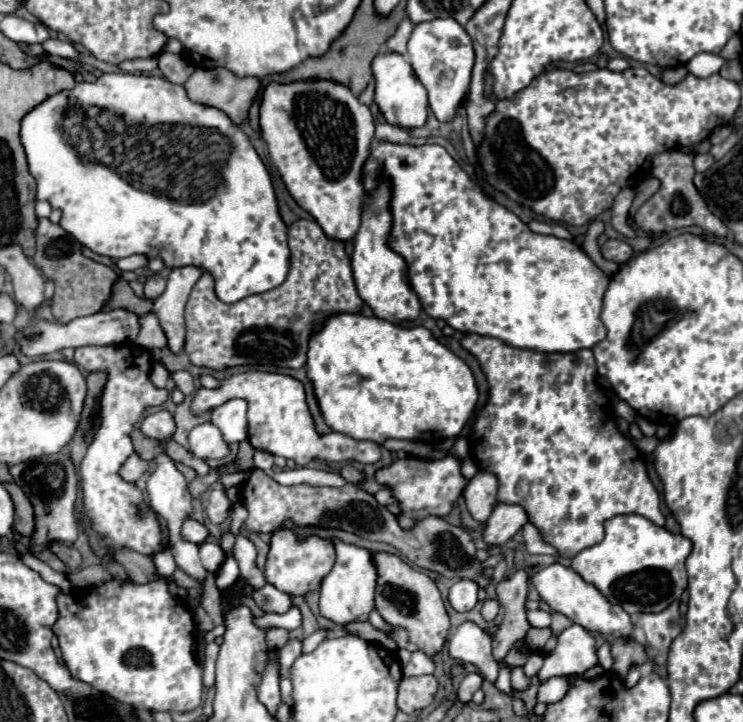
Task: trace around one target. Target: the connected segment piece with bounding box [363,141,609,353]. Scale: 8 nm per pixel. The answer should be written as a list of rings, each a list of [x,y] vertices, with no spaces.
[[[379,141],[379,145],[371,149],[371,155],[367,157],[367,161],[363,165],[363,189],[367,193],[371,193],[385,181],[391,183],[389,209],[393,215],[393,225],[391,225],[391,233],[389,233],[389,247],[407,261],[409,281],[413,285],[413,291],[419,295],[423,311],[427,315],[447,321],[453,329],[457,329],[461,333],[487,335],[487,337],[501,339],[513,347],[545,351],[545,353],[573,353],[573,351],[579,351],[585,347],[593,347],[595,343],[605,339],[607,331],[601,321],[601,307],[603,307],[603,295],[609,285],[609,277],[605,273],[601,273],[601,269],[573,241],[557,239],[553,235],[533,233],[515,213],[511,213],[507,207],[503,207],[497,201],[483,195],[483,191],[475,185],[475,181],[457,165],[457,161],[441,145],[431,145],[431,143],[427,143],[427,145],[399,145],[399,143],[391,143],[391,141]]]

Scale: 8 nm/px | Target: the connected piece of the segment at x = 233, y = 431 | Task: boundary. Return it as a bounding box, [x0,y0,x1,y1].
[211,399,249,443]

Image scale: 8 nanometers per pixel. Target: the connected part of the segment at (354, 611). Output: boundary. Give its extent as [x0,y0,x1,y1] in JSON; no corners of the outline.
[319,539,377,625]

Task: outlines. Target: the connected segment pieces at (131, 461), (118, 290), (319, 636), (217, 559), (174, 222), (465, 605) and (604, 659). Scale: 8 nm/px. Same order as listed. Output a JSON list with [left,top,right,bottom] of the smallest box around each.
[[119,453,151,483],[101,277,153,315],[301,629,325,653],[199,543,225,573],[21,73,289,303],[449,579,477,611],[597,643,613,669]]

